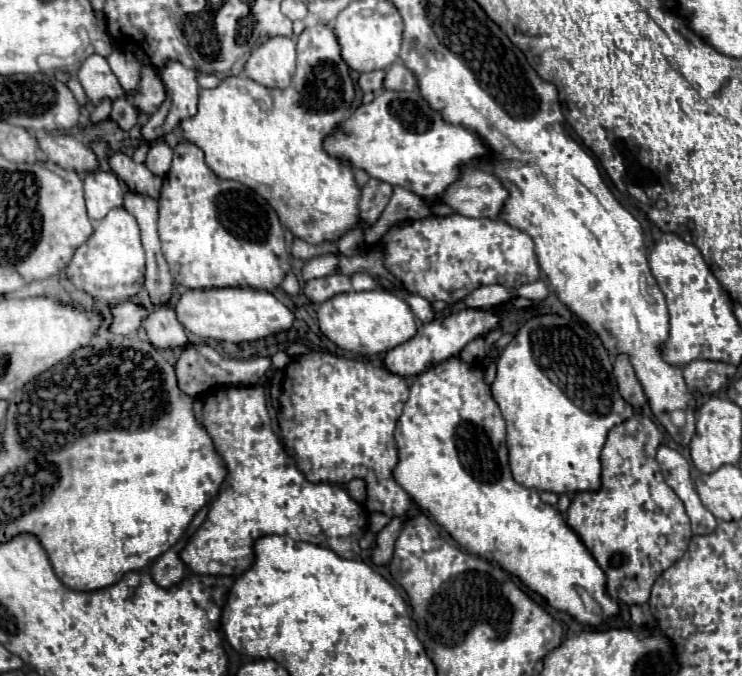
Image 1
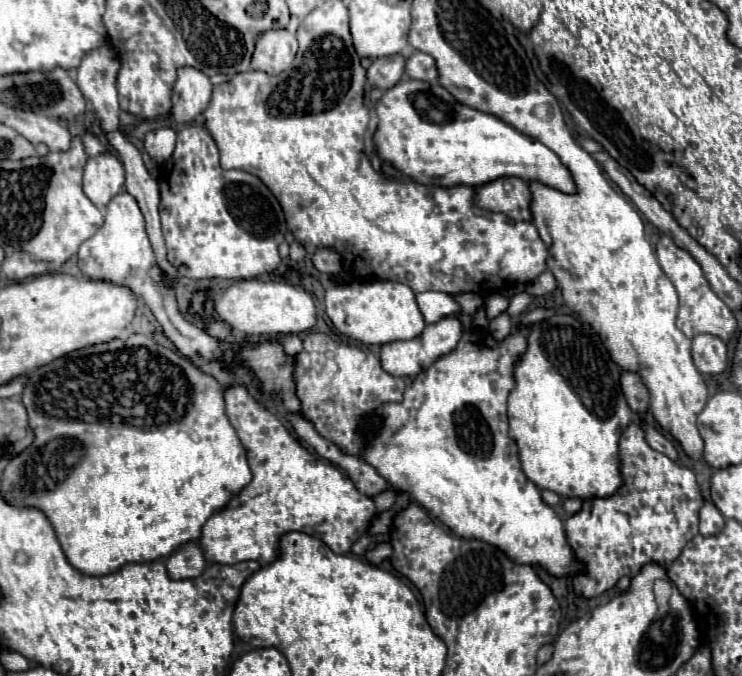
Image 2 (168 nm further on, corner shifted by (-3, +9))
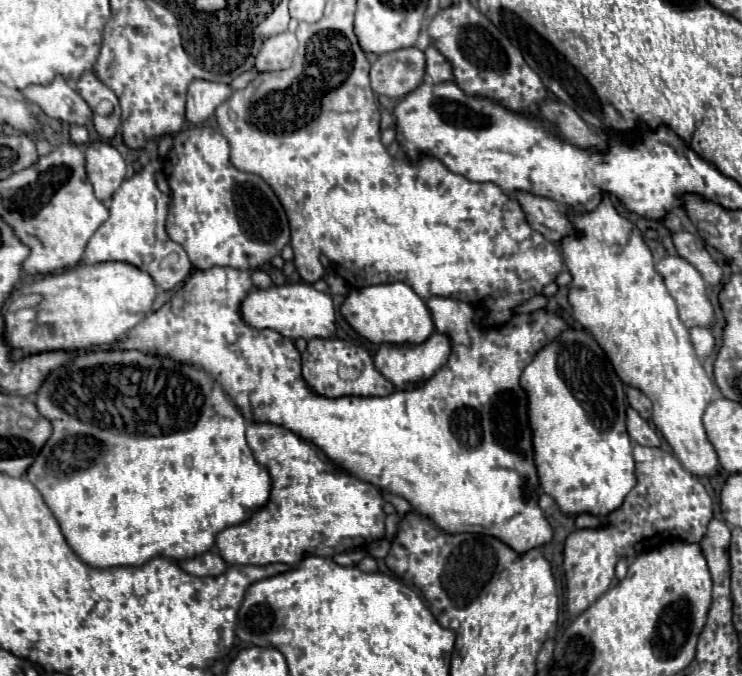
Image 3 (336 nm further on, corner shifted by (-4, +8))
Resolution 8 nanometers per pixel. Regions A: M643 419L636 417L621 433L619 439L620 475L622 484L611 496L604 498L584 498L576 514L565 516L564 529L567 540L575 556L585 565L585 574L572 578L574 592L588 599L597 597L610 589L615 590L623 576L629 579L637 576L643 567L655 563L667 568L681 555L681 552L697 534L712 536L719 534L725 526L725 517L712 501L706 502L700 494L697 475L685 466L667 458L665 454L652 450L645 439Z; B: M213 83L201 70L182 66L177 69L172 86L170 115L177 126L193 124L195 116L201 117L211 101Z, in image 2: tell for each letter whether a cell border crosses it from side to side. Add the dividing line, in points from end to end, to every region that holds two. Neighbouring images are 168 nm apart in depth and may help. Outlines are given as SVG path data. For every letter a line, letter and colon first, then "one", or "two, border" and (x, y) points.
A: two, border (704, 501), (698, 509), (697, 529), (699, 533)
B: one

